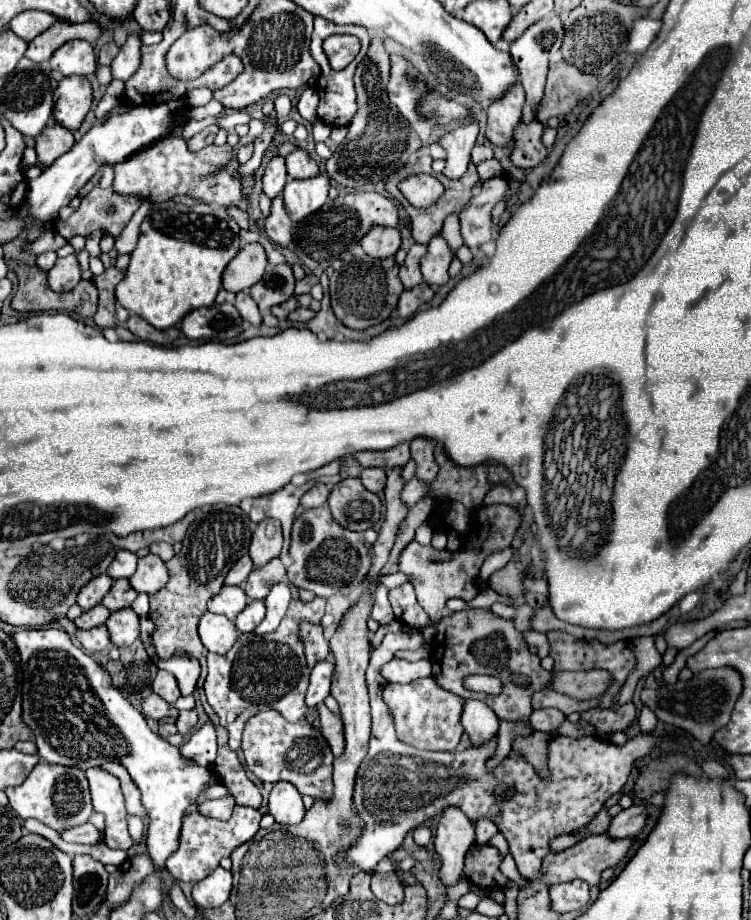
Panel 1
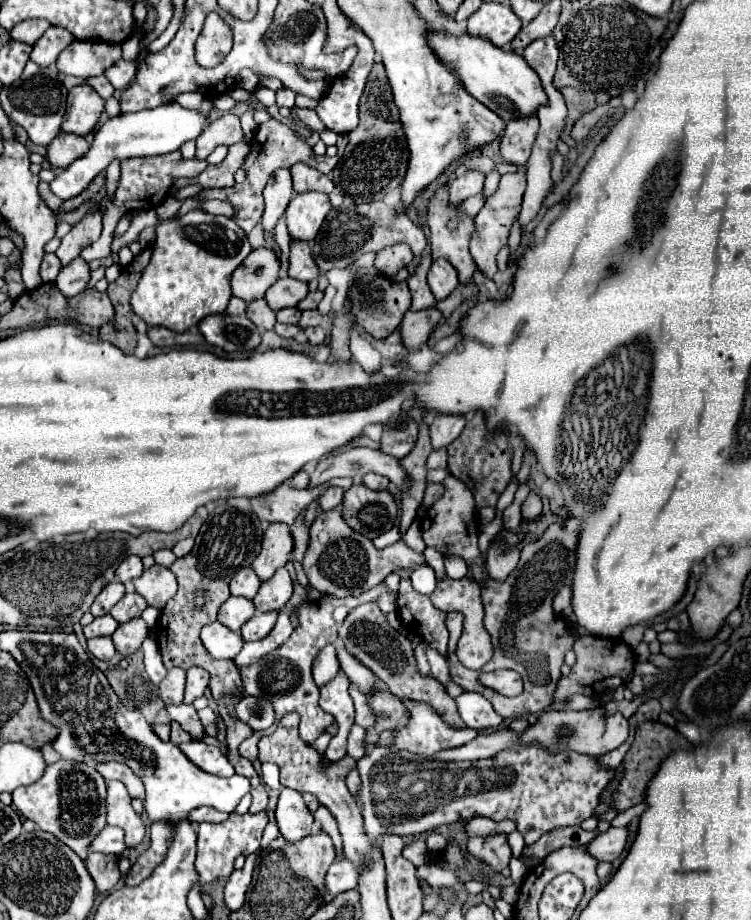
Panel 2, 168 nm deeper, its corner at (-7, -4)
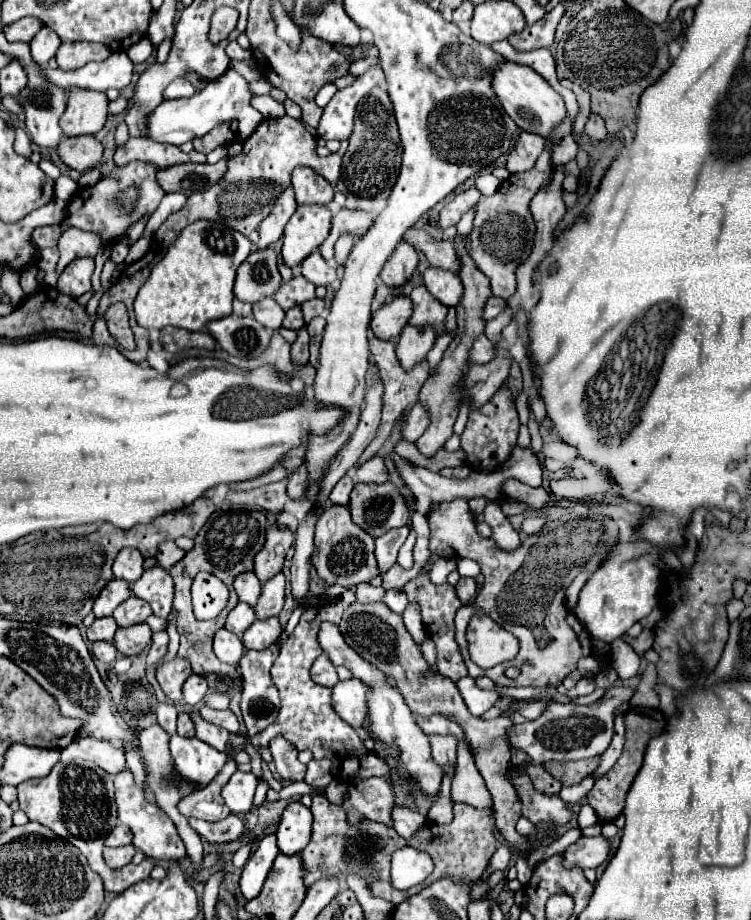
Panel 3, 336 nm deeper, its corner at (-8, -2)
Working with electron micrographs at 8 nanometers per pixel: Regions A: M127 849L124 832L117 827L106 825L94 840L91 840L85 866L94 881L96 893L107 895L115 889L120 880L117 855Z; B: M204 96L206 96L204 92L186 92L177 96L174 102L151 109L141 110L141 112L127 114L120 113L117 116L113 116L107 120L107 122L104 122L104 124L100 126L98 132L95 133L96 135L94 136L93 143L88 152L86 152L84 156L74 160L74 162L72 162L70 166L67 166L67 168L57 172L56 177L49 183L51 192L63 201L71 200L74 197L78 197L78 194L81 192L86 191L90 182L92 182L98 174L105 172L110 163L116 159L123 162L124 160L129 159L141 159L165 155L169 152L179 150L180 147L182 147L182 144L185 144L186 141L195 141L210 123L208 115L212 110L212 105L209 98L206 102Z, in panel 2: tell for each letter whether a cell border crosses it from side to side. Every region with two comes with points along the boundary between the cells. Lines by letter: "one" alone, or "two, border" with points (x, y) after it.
A: two, border (88, 851), (93, 850), (116, 855)
B: two, border (174, 101), (177, 101), (183, 107), (197, 110), (207, 116)

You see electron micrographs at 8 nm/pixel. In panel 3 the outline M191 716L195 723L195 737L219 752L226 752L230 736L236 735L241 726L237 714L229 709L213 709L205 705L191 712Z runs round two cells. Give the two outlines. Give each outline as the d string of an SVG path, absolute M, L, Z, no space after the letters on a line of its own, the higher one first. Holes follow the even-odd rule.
M205 705L198 710L198 714L201 715L203 721L220 726L228 730L231 735L236 735L239 732L240 719L229 709L213 709Z
M198 711L191 712L191 716L195 723L195 737L215 748L215 750L225 753L227 743L230 742L231 736L228 730L215 724L210 724L210 722L203 721Z

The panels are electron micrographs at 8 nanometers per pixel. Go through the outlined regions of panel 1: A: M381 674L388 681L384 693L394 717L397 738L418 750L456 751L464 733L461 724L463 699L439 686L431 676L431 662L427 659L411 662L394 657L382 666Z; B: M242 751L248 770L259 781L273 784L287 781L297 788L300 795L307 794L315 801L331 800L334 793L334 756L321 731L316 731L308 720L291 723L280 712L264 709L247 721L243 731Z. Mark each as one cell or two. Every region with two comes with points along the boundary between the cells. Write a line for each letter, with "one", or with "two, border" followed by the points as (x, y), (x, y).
A: two, border (431, 677), (420, 677), (404, 683), (388, 683)
B: one

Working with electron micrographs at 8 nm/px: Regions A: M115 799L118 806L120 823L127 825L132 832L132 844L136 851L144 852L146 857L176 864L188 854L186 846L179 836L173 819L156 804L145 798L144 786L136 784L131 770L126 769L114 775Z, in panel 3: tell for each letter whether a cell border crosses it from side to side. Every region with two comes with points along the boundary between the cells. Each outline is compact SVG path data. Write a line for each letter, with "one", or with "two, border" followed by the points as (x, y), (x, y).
A: one

